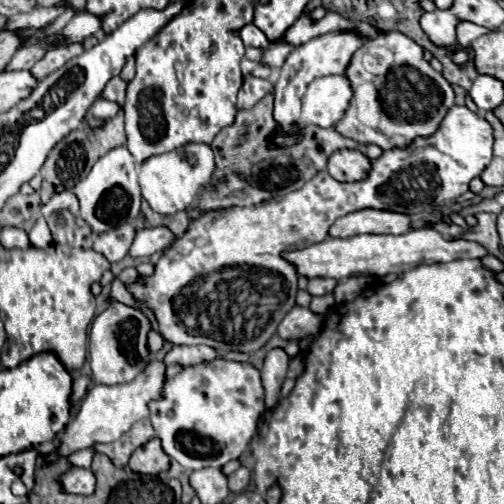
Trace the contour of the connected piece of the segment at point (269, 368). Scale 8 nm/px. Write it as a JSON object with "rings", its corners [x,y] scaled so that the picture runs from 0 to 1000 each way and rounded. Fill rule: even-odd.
{"rings":[[[556,688],[540,692],[524,712],[520,760],[524,760],[524,776],[528,776],[528,808],[532,812],[552,800],[556,768],[567,752],[567,728],[571,728],[571,704]]]}

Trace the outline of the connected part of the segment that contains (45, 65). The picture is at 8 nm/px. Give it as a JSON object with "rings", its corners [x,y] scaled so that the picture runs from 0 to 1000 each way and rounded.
{"rings":[[[103,93],[95,97],[95,109],[87,109],[87,117],[71,125],[60,141],[63,149],[71,149],[71,157],[87,157],[87,149],[119,137],[135,117],[143,117],[143,109],[155,109],[159,101],[159,93]]]}

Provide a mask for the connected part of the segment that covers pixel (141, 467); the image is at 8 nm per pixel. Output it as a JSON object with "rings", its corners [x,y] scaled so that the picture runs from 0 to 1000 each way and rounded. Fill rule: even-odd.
{"rings":[[[298,871],[290,883],[274,887],[258,907],[258,931],[286,942],[313,942],[321,935],[333,935],[337,911],[325,903],[317,887],[317,871]]]}

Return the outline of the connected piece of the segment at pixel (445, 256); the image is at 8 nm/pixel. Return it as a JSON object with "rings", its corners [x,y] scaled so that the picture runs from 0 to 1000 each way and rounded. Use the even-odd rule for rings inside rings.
{"rings":[[[833,450],[817,454],[798,466],[702,466],[687,474],[643,474],[639,482],[615,486],[595,498],[563,502],[563,510],[587,526],[595,546],[619,550],[659,550],[659,554],[687,554],[702,542],[738,542],[738,546],[766,546],[766,542],[802,542],[829,526],[857,526],[857,522],[889,522],[905,514],[956,514],[968,498],[944,482],[925,474],[881,474],[861,450]]]}

